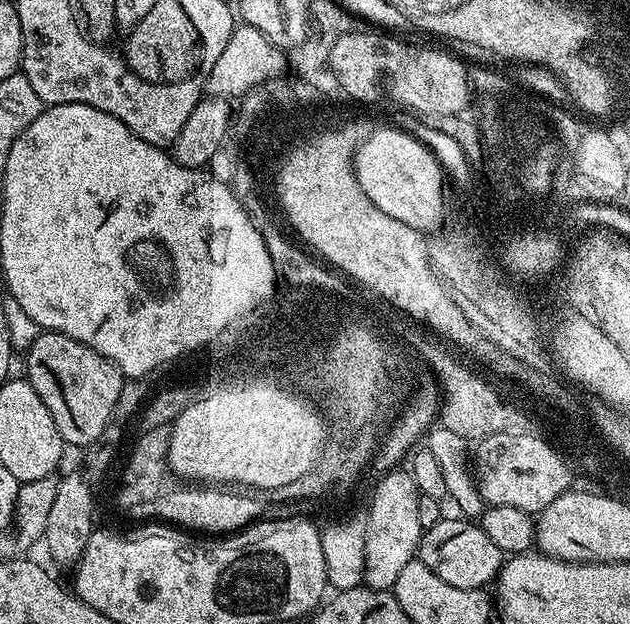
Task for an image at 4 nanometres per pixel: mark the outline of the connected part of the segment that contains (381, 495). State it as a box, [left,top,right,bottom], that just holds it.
[363,468,425,590]

